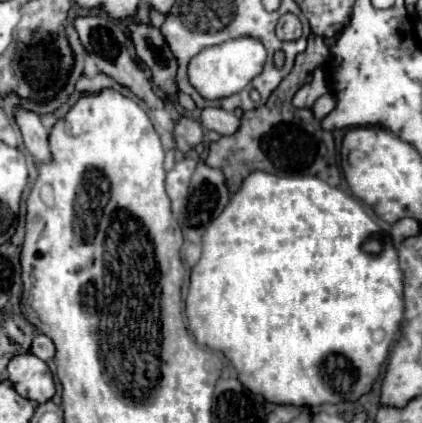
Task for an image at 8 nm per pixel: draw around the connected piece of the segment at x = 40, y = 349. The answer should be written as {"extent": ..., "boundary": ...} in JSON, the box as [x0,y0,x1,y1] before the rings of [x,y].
{"extent":[30,335,54,361],"boundary":[[[38,335],[34,341],[32,341],[32,347],[30,347],[30,353],[34,353],[38,359],[42,361],[50,361],[54,357],[54,343],[46,337],[46,335]]]}

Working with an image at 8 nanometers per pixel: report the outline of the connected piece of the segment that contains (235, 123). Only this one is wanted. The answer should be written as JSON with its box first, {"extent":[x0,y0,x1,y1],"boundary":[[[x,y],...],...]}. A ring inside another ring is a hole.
{"extent":[202,107,240,135],"boundary":[[[206,107],[202,111],[202,125],[206,129],[214,129],[220,135],[232,135],[240,129],[240,117],[232,111],[224,111],[220,107]]]}

